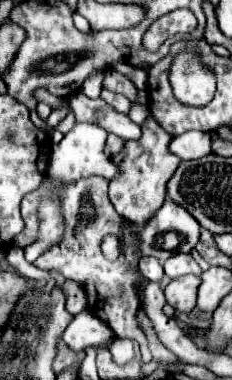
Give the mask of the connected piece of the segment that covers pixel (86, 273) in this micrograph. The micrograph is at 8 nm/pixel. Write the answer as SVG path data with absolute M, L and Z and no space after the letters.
M102 176L82 178L74 184L70 184L64 190L62 198L64 198L62 214L66 220L66 234L60 244L52 246L46 254L42 254L38 258L36 266L40 270L62 272L66 278L80 282L90 300L88 310L92 314L96 314L102 322L106 322L118 338L136 340L140 344L142 358L148 358L146 362L150 362L150 350L148 350L146 336L142 334L142 330L138 328L138 322L136 322L136 312L140 308L140 298L138 298L138 290L136 290L138 276L128 270L124 256L118 258L116 262L108 262L104 258L104 254L100 252L100 244L106 234L116 234L120 238L120 242L124 244L122 234L120 234L122 218L116 214L114 206L108 200L108 180Z

